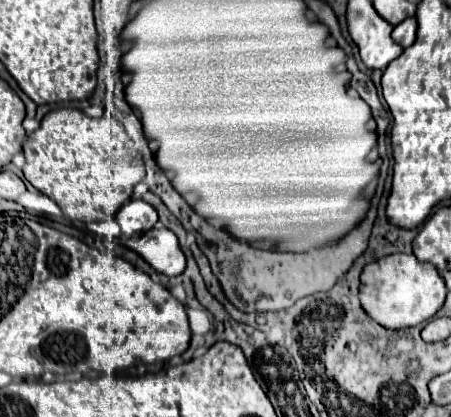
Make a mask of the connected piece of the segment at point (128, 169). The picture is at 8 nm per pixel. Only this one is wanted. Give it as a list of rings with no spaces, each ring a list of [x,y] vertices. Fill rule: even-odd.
[[[56,108],[42,118],[38,130],[34,130],[24,142],[26,164],[22,168],[24,178],[42,194],[52,198],[64,212],[64,216],[82,222],[100,222],[116,216],[118,208],[130,200],[134,186],[144,178],[142,156],[126,136],[122,124],[112,116],[90,118],[76,108]]]

